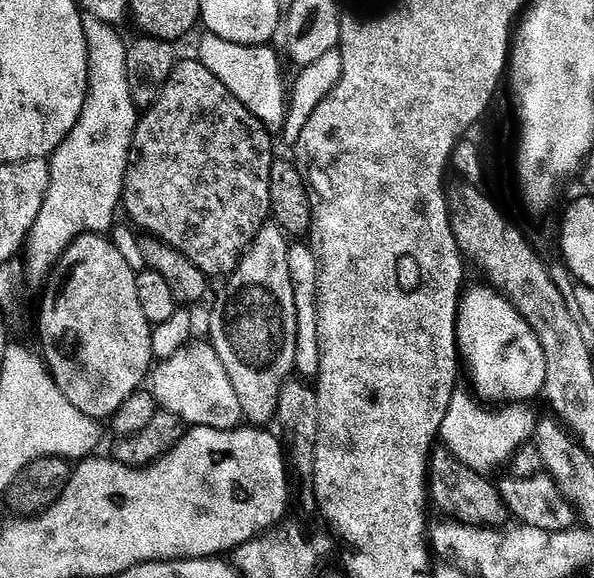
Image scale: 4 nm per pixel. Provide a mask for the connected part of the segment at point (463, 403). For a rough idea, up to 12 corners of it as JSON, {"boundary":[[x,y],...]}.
{"boundary":[[457,390],[440,427],[466,466],[511,461],[534,436],[524,408],[491,412]]}

